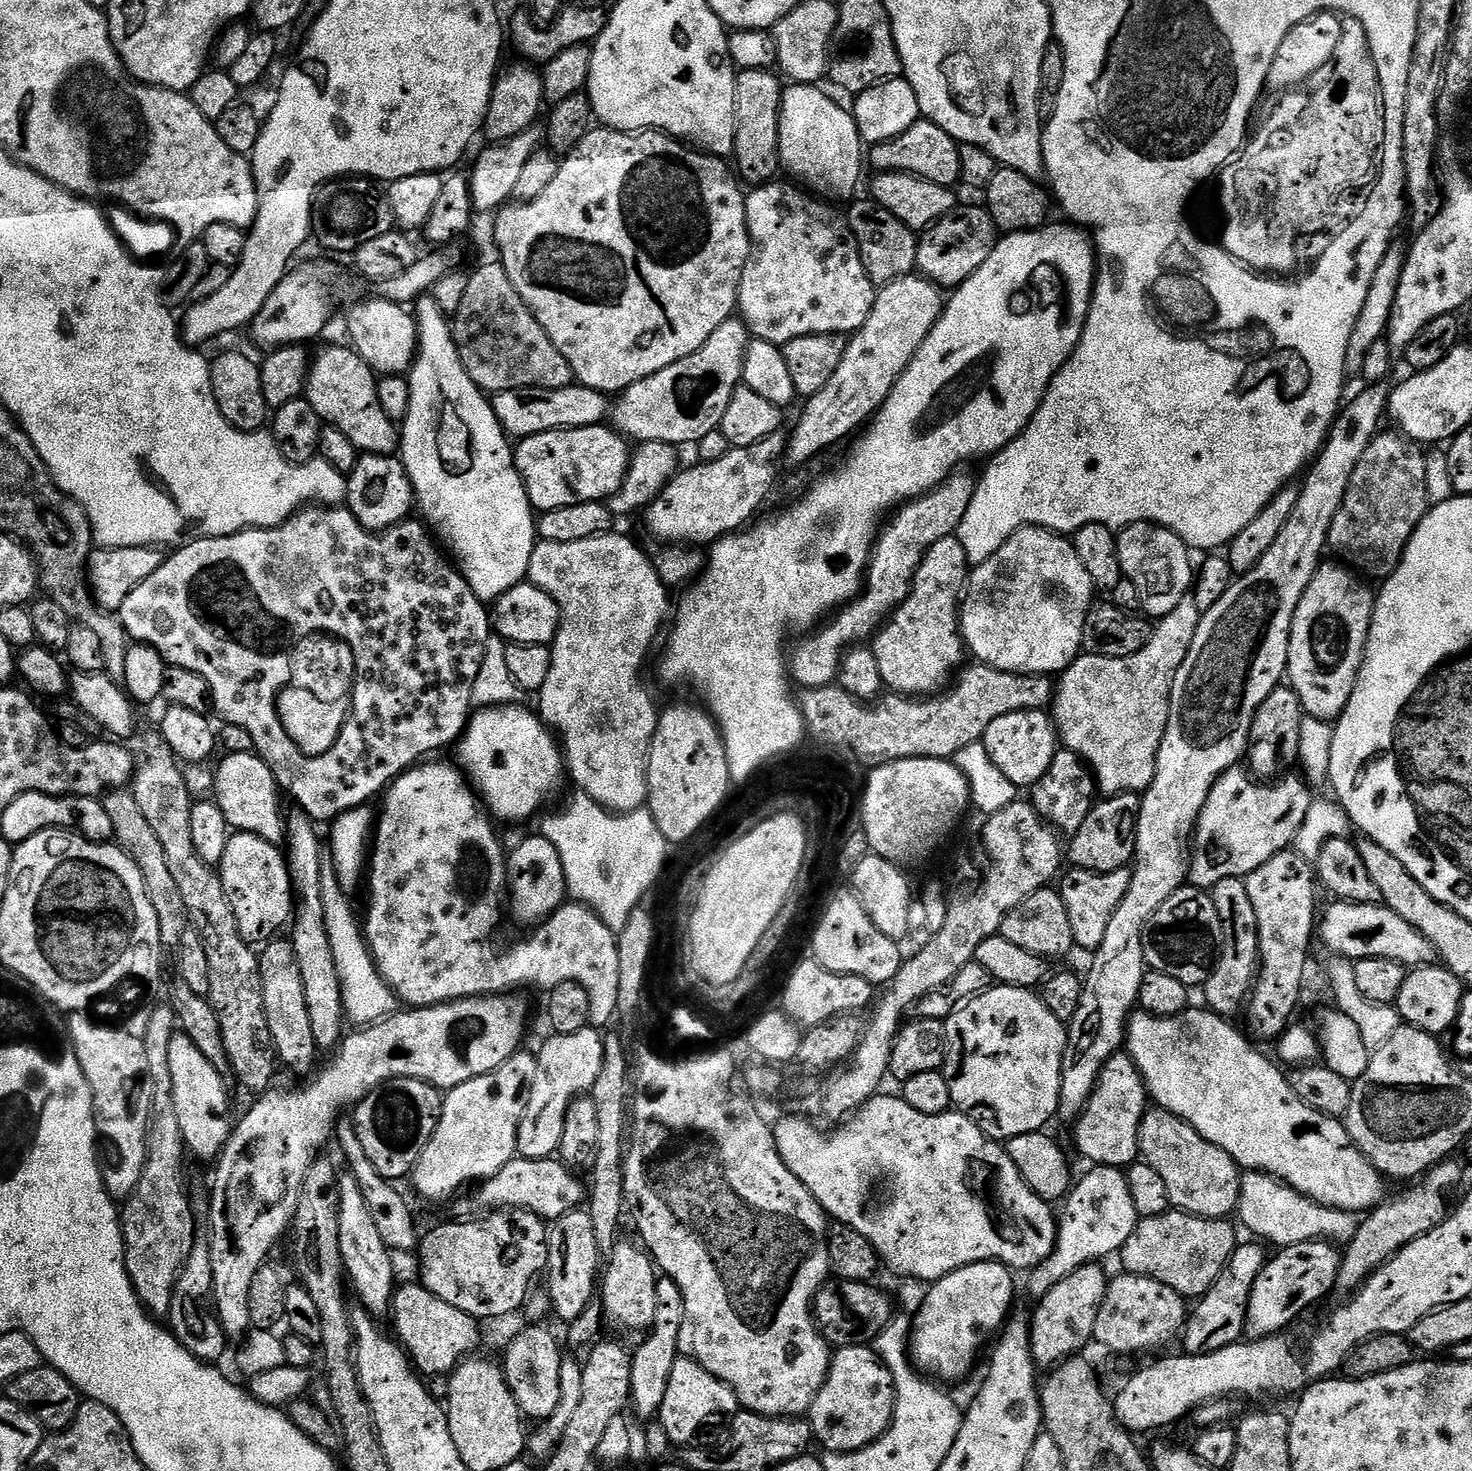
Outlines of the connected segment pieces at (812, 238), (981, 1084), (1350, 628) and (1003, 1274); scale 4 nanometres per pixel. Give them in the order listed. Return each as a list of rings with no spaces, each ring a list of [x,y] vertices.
[[[769,182],[753,187],[744,201],[752,255],[746,262],[740,283],[739,315],[755,339],[771,344],[783,346],[794,338],[814,334],[847,337],[870,318],[878,291],[877,285],[866,274],[866,266],[862,266],[856,235],[852,233],[847,215],[839,212],[835,203],[795,183],[780,183]]]
[[[1009,984],[993,986],[987,992],[976,996],[969,1004],[963,1004],[957,1008],[947,1020],[944,1021],[946,1030],[946,1042],[948,1043],[948,1053],[944,1059],[943,1074],[948,1080],[950,1086],[950,1098],[952,1099],[955,1111],[969,1116],[974,1123],[980,1125],[980,1128],[990,1139],[997,1142],[1006,1142],[1010,1138],[1018,1138],[1018,1134],[1030,1134],[1031,1132],[1045,1131],[1048,1123],[1057,1119],[1060,1111],[1060,1091],[1062,1090],[1062,1058],[1066,1050],[1068,1041],[1068,1030],[1065,1021],[1054,1018],[1050,1014],[1046,1002],[1031,988],[1015,988]]]
[[[1328,562],[1321,563],[1310,586],[1306,586],[1306,594],[1302,594],[1302,602],[1298,602],[1298,610],[1294,610],[1288,647],[1287,683],[1298,694],[1300,706],[1305,713],[1325,722],[1339,720],[1350,702],[1350,694],[1360,673],[1360,664],[1364,661],[1364,647],[1368,641],[1374,607],[1373,589],[1371,592],[1355,571],[1341,567]]]
[[[983,1260],[980,1264],[971,1264],[954,1270],[949,1276],[935,1281],[920,1304],[920,1313],[911,1321],[910,1356],[919,1371],[937,1381],[960,1380],[976,1364],[976,1351],[984,1343],[991,1341],[1001,1331],[1002,1325],[1009,1319],[1008,1307],[1012,1304],[1012,1276],[1005,1265],[994,1260]]]

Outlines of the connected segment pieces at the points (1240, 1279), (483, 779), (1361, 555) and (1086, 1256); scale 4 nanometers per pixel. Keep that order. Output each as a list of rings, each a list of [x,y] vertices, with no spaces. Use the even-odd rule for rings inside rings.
[[[1241,1243],[1237,1246],[1222,1274],[1218,1274],[1214,1286],[1210,1286],[1207,1294],[1195,1301],[1196,1309],[1193,1312],[1191,1309],[1187,1313],[1182,1333],[1183,1351],[1187,1355],[1201,1356],[1210,1354],[1214,1350],[1222,1350],[1231,1344],[1241,1343],[1245,1335],[1246,1314],[1250,1302],[1250,1290],[1254,1290],[1254,1278],[1262,1274],[1264,1264],[1270,1258],[1269,1253],[1264,1253],[1263,1243],[1252,1243],[1256,1244]]]
[[[515,703],[499,707],[481,707],[469,719],[464,735],[454,748],[459,767],[474,785],[489,813],[497,821],[509,820],[512,824],[518,823],[519,820],[530,819],[555,794],[564,772],[566,776],[566,756],[553,729],[533,709],[532,713],[530,709],[520,707]]]
[[[1381,431],[1372,439],[1370,446],[1366,446],[1365,453],[1359,458],[1358,465],[1351,474],[1343,506],[1339,508],[1328,531],[1328,548],[1335,549],[1353,569],[1363,575],[1378,578],[1377,580],[1388,579],[1400,565],[1413,530],[1420,524],[1430,507],[1428,458],[1425,449],[1399,431],[1391,431]]]
[[[1103,1166],[1089,1167],[1084,1177],[1073,1183],[1066,1199],[1063,1201],[1064,1213],[1058,1216],[1056,1230],[1056,1248],[1040,1265],[1031,1269],[1028,1276],[1028,1292],[1033,1301],[1038,1302],[1066,1274],[1074,1274],[1083,1264],[1104,1262],[1107,1256],[1115,1257],[1126,1246],[1126,1238],[1134,1234],[1141,1216],[1134,1206],[1128,1177],[1119,1168]]]

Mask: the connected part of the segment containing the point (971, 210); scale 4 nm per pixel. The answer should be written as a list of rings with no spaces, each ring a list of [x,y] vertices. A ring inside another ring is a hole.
[[[957,206],[919,233],[916,272],[925,280],[940,285],[941,289],[955,290],[982,266],[982,262],[986,262],[986,258],[990,258],[997,239],[998,229],[987,207]]]

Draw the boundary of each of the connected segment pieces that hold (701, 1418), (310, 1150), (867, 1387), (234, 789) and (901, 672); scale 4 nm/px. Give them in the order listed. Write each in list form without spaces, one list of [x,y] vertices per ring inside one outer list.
[[[677,1355],[674,1370],[670,1370],[666,1398],[662,1398],[658,1423],[669,1434],[672,1446],[688,1446],[715,1416],[731,1418],[739,1408],[740,1403],[731,1386],[710,1374],[710,1370],[703,1368],[698,1361],[691,1360],[689,1356]]]
[[[493,994],[491,996],[468,996],[464,1000],[452,1000],[448,1004],[431,1004],[429,1008],[409,1007],[408,1012],[397,1010],[391,1016],[385,1016],[382,1020],[377,1020],[375,1024],[361,1027],[359,1030],[349,1031],[347,1035],[341,1039],[334,1054],[319,1069],[320,1076],[312,1074],[307,1077],[308,1084],[304,1084],[301,1088],[296,1088],[291,1092],[288,1088],[273,1087],[271,1090],[263,1093],[259,1097],[260,1100],[244,1117],[239,1117],[238,1123],[232,1129],[232,1137],[228,1139],[227,1146],[218,1157],[218,1163],[215,1165],[216,1177],[212,1180],[212,1236],[207,1237],[208,1249],[210,1250],[211,1265],[214,1266],[214,1286],[212,1287],[212,1302],[216,1309],[216,1316],[220,1320],[220,1325],[224,1328],[225,1336],[235,1338],[235,1336],[243,1337],[245,1333],[252,1328],[252,1319],[250,1318],[250,1282],[254,1282],[254,1274],[258,1274],[258,1270],[265,1267],[269,1263],[268,1255],[272,1252],[272,1247],[279,1242],[284,1236],[284,1231],[293,1227],[296,1219],[296,1211],[298,1210],[298,1202],[300,1201],[300,1191],[304,1185],[306,1174],[310,1170],[310,1166],[321,1155],[320,1152],[324,1148],[324,1143],[329,1139],[333,1139],[338,1121],[344,1111],[355,1109],[356,1105],[364,1100],[381,1084],[397,1080],[398,1078],[414,1078],[421,1080],[427,1084],[433,1084],[435,1088],[447,1090],[462,1086],[464,1082],[468,1082],[472,1078],[478,1078],[479,1075],[490,1074],[498,1070],[504,1062],[506,1062],[516,1052],[521,1051],[524,1040],[524,1031],[528,1028],[528,1004],[523,1000],[520,994]]]
[[[855,1344],[835,1349],[826,1382],[809,1406],[806,1418],[812,1424],[815,1443],[821,1444],[824,1452],[856,1452],[859,1448],[865,1448],[867,1444],[873,1444],[887,1430],[894,1414],[895,1401],[896,1387],[888,1367],[871,1347]]]
[[[227,753],[225,760],[215,765],[216,795],[222,814],[226,814],[229,829],[253,832],[270,843],[283,845],[286,840],[286,808],[280,805],[282,789],[276,783],[270,766],[258,755]]]
[[[955,536],[942,538],[942,542],[928,549],[912,580],[908,597],[888,617],[870,644],[878,658],[880,676],[893,693],[928,698],[943,693],[961,671],[966,645],[960,635],[958,605],[969,575],[966,550]]]

